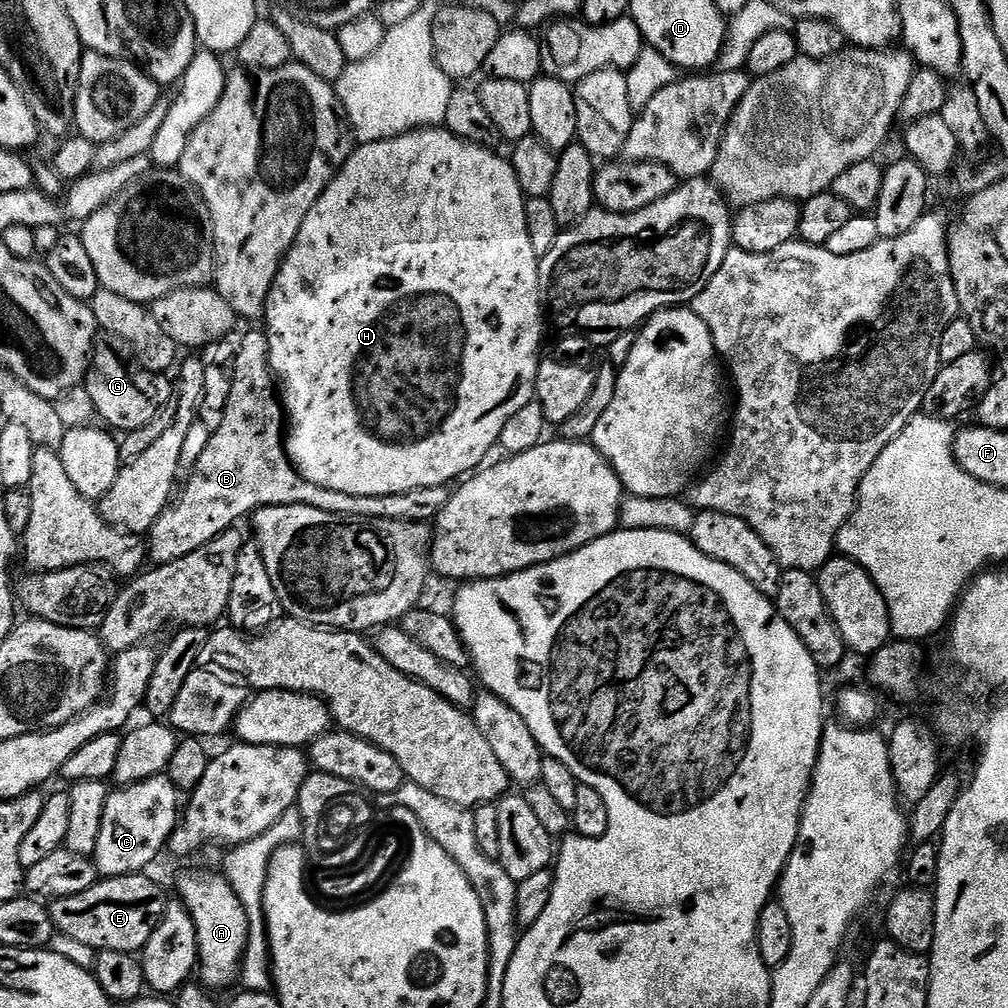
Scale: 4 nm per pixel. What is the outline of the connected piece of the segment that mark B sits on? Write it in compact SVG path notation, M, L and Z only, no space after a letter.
M267 331L248 332L240 340L236 348L236 361L230 364L232 382L230 398L226 402L226 414L222 418L222 426L210 438L206 450L202 450L202 458L187 473L188 480L179 489L178 495L165 508L164 513L154 522L152 531L146 536L146 552L153 565L178 562L178 558L186 558L186 554L194 554L198 546L206 546L218 534L226 529L239 525L239 520L249 517L253 512L266 506L314 506L318 510L333 512L339 516L365 516L371 520L415 520L417 522L435 521L436 515L446 506L453 489L449 485L426 486L418 490L403 492L401 496L351 496L338 490L326 490L322 486L314 486L314 482L301 480L300 471L292 464L286 447L286 409L278 391L272 368L268 365Z

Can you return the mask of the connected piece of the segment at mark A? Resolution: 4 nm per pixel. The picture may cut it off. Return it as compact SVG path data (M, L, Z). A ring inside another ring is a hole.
M184 868L176 876L176 892L179 899L186 906L190 918L194 918L194 928L198 934L198 976L209 989L216 990L219 984L228 984L237 979L240 965L244 958L244 951L248 945L248 919L246 910L242 910L242 902L238 894L234 894L234 886L224 877L223 871L212 868Z

